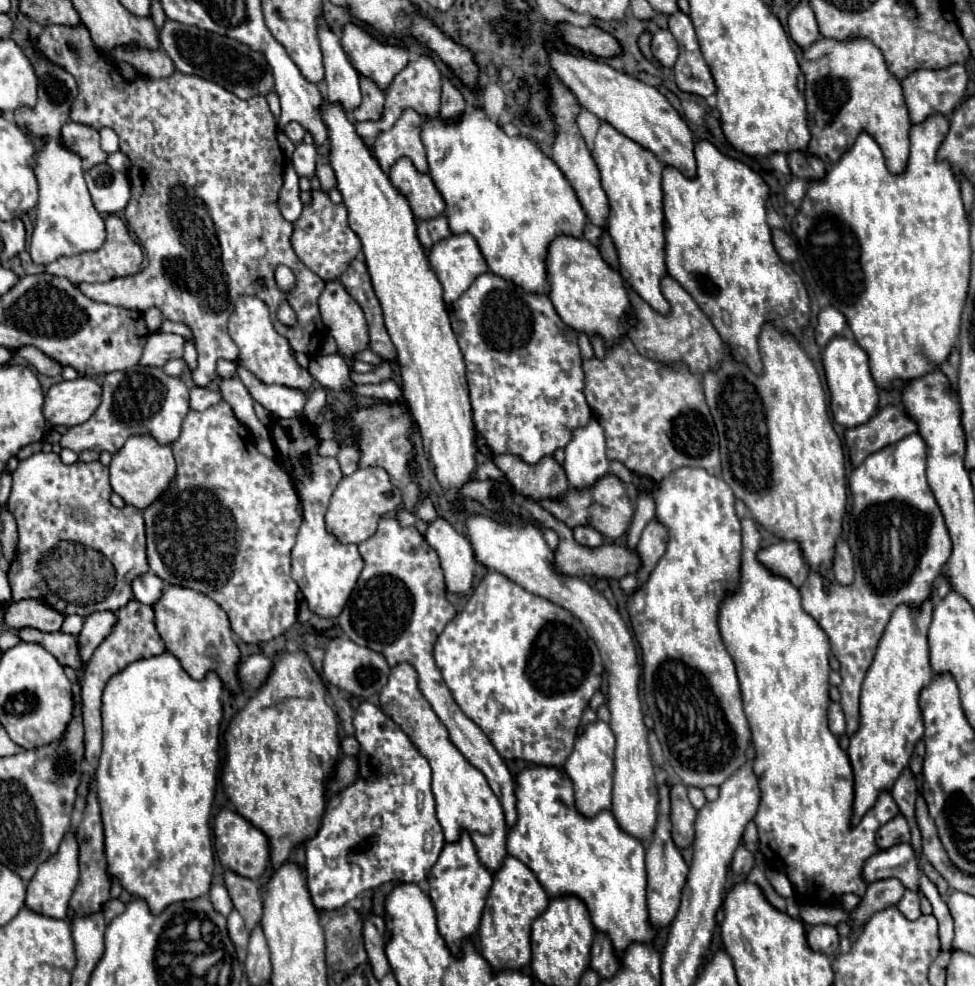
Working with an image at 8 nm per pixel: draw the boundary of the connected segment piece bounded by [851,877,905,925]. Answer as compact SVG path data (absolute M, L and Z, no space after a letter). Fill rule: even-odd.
M895 877L869 883L861 905L851 913L853 925L863 925L871 919L873 913L877 913L889 905L895 905L903 897L903 891L905 891L905 885L901 885L901 881L897 881Z

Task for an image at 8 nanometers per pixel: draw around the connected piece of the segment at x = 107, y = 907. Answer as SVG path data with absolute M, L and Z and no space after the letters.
M112 899L105 903L103 907L103 915L108 925L113 918L122 913L126 908L126 905L120 899Z

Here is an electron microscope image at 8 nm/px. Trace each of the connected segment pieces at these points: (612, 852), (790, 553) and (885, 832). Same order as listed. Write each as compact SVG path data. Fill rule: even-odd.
M533 767L517 775L517 823L507 833L507 853L523 861L539 879L547 895L565 897L573 895L587 905L595 929L605 929L617 945L617 959L621 961L621 949L629 941L653 941L657 931L649 921L647 911L647 871L645 871L645 849L641 841L623 833L613 819L611 811L601 811L595 817L583 817L575 809L573 785L563 769L555 767Z
M779 541L775 545L769 545L761 549L757 557L761 557L761 563L769 565L769 569L773 569L773 573L779 577L793 581L793 585L803 585L807 579L809 567L805 565L799 543L795 541Z
M899 813L897 817L893 817L891 821L887 821L879 831L877 831L877 845L879 849L889 849L897 843L907 843L911 839L909 835L909 825L903 817L903 813Z

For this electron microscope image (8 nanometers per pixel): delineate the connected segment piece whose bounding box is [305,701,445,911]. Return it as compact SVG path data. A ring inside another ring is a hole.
M365 701L359 705L359 709L355 711L355 719L353 719L353 725L355 725L355 737L361 745L361 751L359 751L359 779L339 791L337 795L333 795L327 803L327 809L325 809L325 815L323 815L323 821L321 821L321 829L319 833L307 841L305 845L305 855L307 855L307 861L305 861L305 875L307 875L307 889L309 889L309 895L313 899L313 905L317 907L317 911L333 911L333 909L339 909L343 907L345 903L349 903L351 899L355 899L359 893L367 891L367 889L373 889L385 881L401 881L401 883L421 883L423 879L427 879L433 863L437 861L443 845L445 845L445 839L443 839L443 831L441 831L441 825L437 821L437 815L435 815L435 799L433 799L433 791L431 791L431 767L427 763L427 759L415 749L415 745L409 741L409 737L399 729L397 723L393 723L391 717L387 717L377 705Z

